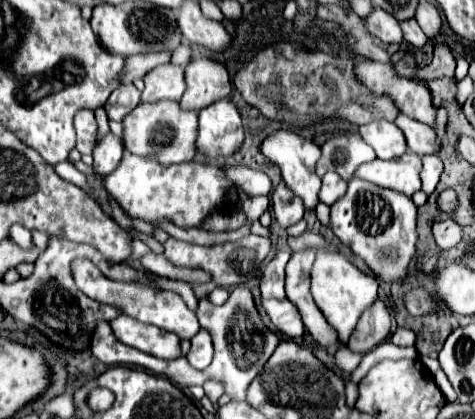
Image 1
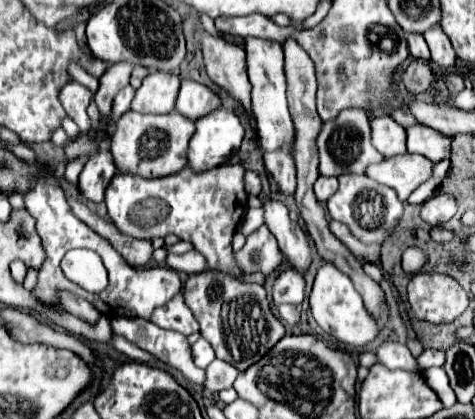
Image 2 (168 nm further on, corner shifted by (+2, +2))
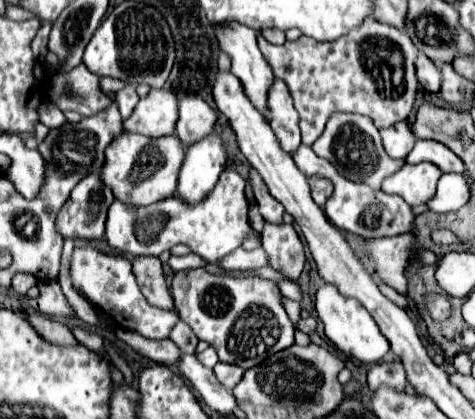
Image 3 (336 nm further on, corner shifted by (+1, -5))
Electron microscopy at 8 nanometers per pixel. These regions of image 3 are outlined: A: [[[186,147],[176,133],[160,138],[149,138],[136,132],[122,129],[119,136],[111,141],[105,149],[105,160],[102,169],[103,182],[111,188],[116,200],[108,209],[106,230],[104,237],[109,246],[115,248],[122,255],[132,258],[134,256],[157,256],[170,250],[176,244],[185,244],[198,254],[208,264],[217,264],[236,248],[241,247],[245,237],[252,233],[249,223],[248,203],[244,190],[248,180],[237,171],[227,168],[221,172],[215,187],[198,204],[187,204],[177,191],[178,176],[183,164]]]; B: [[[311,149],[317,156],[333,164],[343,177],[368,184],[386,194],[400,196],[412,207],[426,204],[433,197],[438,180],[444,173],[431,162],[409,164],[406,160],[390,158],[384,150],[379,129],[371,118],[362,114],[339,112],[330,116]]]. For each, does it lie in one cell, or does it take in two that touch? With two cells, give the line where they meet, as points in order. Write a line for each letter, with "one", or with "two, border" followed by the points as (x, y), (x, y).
A: two, border (175, 193), (147, 205), (136, 206), (124, 203), (118, 198), (116, 199)
B: two, border (405, 163), (388, 175), (381, 182), (380, 188)

